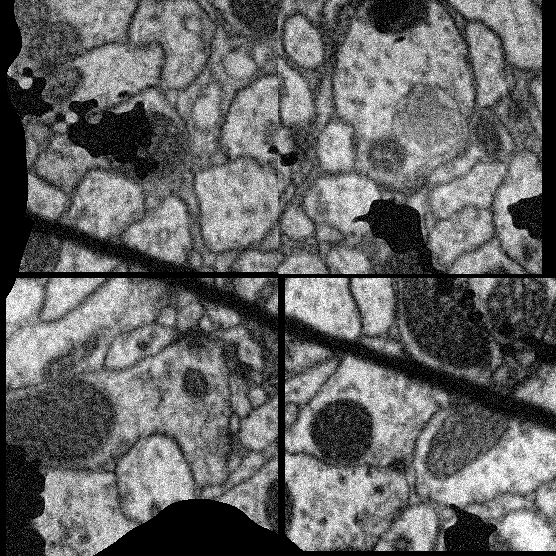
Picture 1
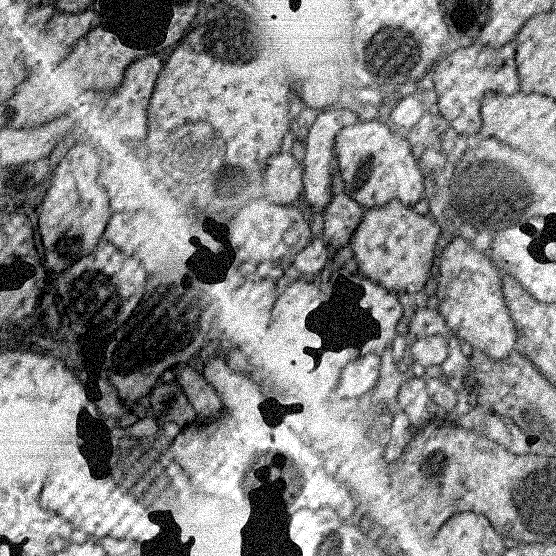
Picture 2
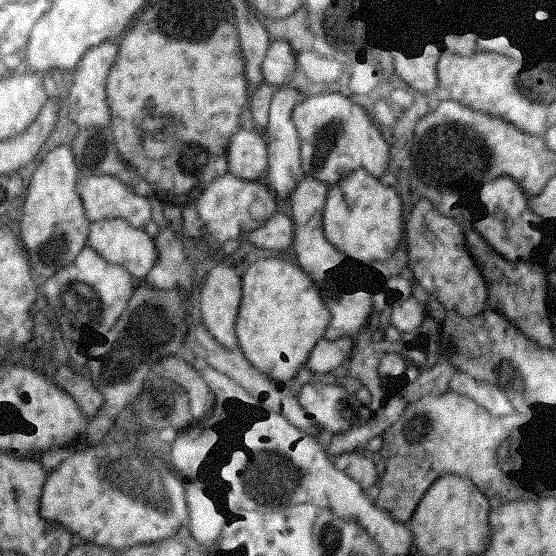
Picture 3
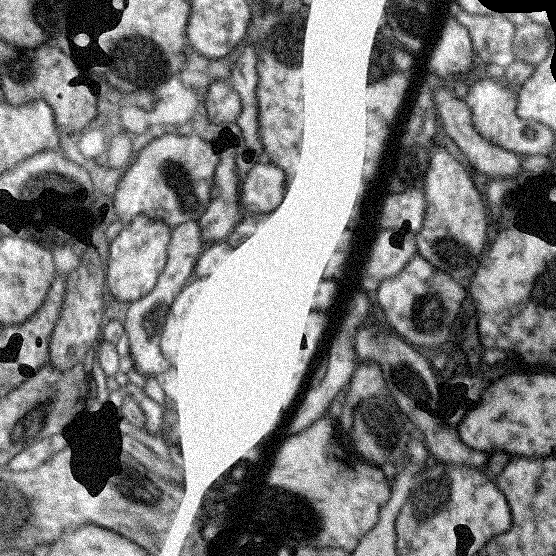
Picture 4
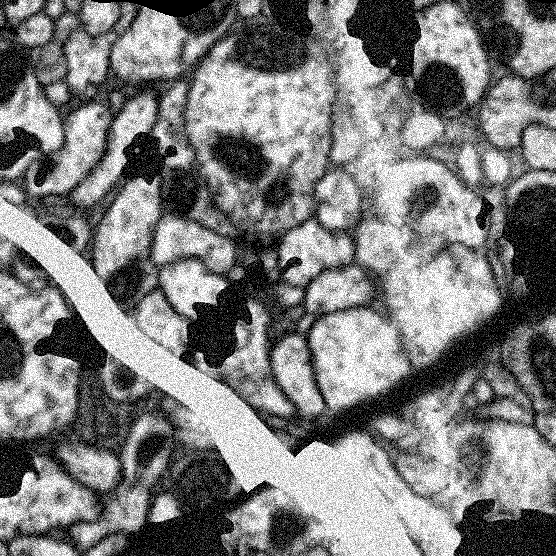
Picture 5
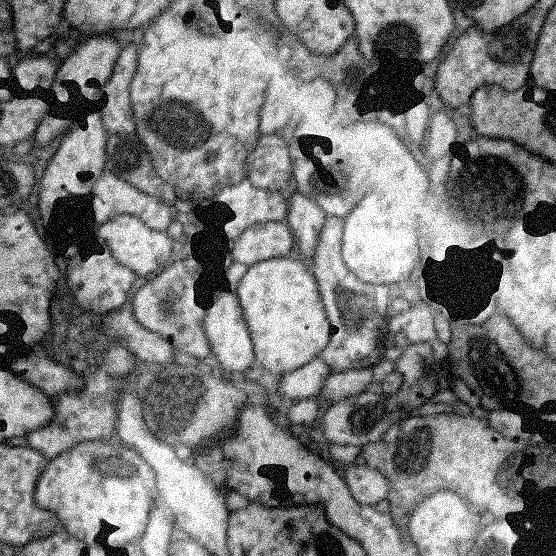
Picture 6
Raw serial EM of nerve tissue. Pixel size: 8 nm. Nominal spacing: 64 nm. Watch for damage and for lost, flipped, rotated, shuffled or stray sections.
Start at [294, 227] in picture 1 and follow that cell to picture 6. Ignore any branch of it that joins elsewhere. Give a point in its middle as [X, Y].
[272, 240]

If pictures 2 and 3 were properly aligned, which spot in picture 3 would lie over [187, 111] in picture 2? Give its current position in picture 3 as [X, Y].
[146, 94]

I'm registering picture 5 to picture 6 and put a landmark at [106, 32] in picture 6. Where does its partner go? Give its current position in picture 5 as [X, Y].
[152, 73]

